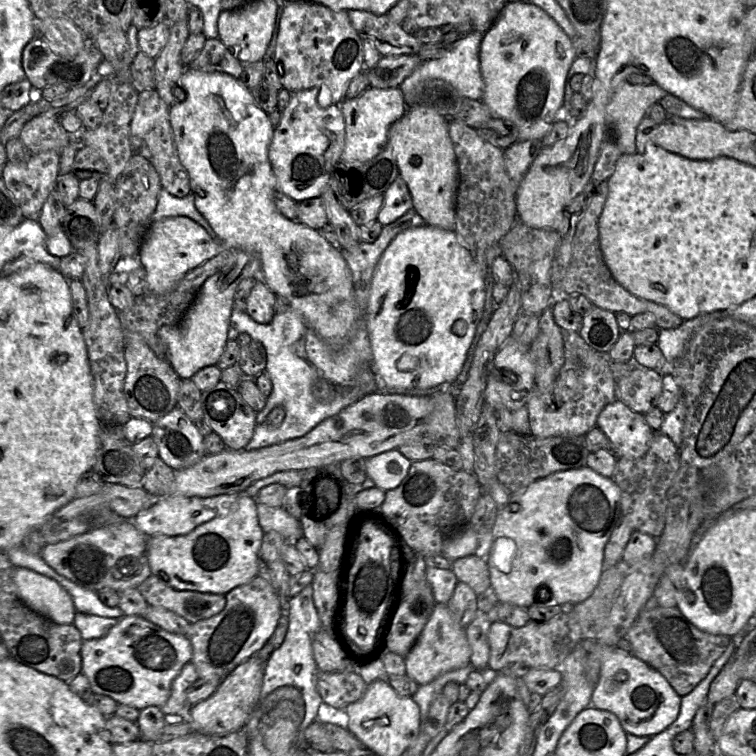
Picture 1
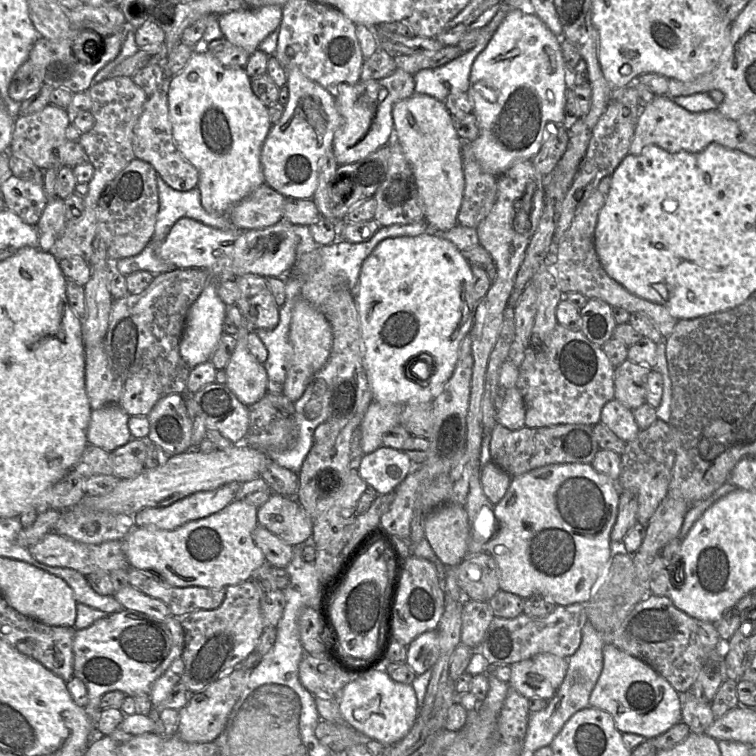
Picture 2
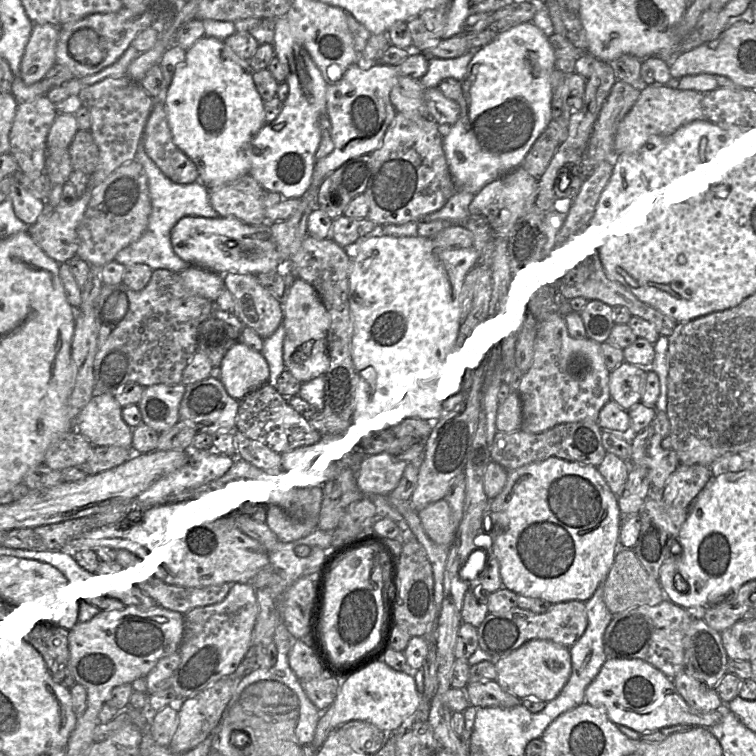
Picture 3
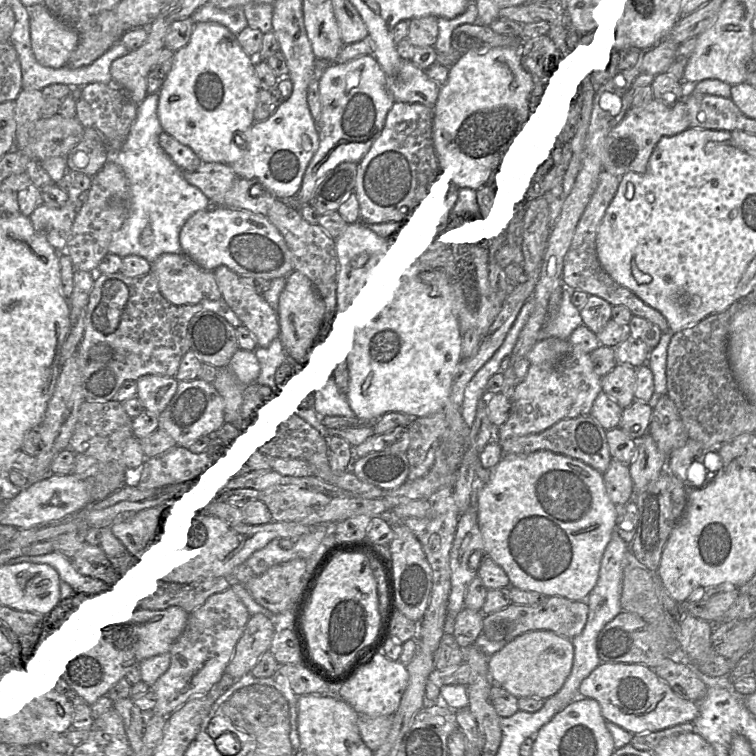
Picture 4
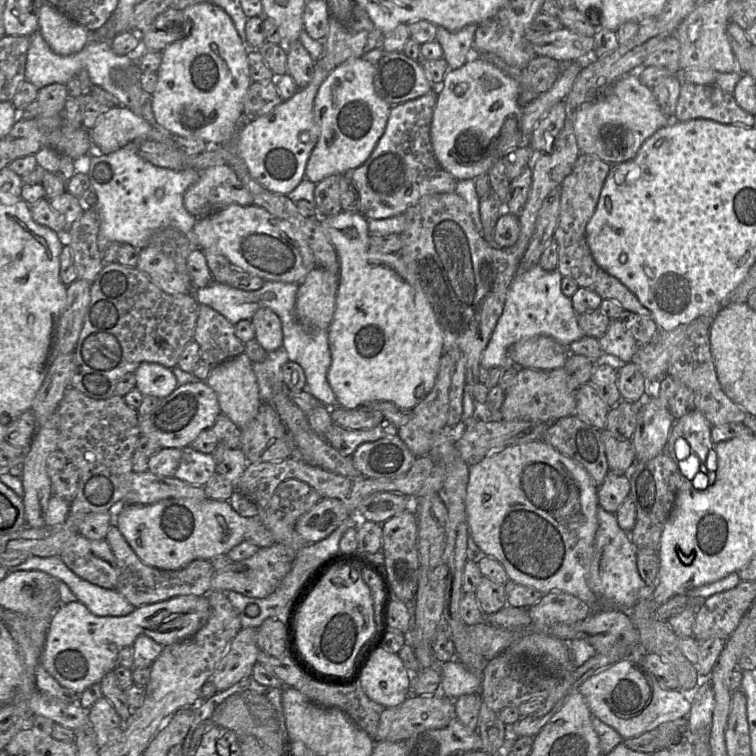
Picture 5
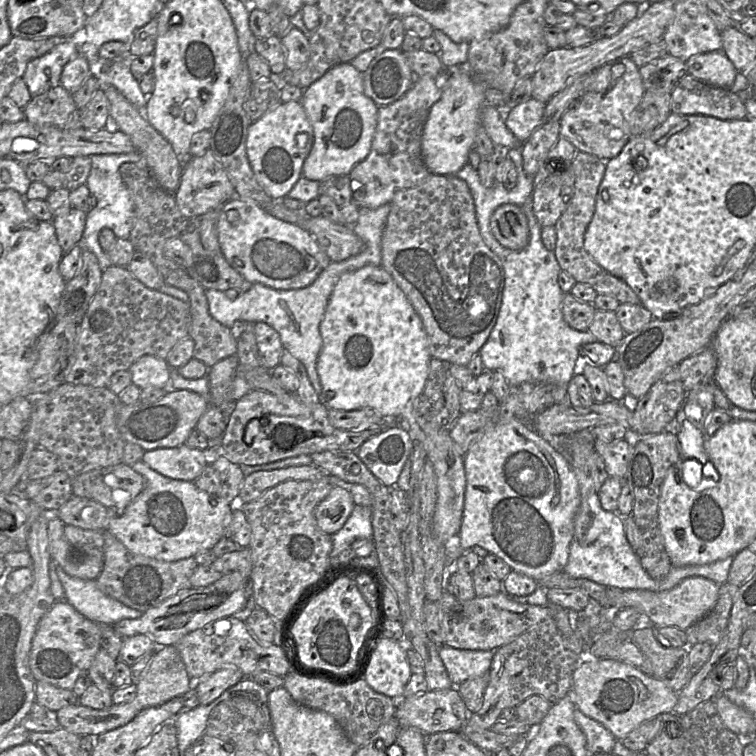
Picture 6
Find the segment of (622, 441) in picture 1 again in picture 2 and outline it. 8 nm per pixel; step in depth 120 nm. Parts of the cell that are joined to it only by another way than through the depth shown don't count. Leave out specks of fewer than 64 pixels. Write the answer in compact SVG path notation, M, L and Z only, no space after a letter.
M613 399L602 408L600 422L625 443L633 441L639 434L632 410Z

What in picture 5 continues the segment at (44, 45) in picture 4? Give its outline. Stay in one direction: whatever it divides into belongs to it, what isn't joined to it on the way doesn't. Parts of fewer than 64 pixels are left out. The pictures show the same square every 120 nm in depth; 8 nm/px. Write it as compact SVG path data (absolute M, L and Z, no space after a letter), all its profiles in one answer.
M48 3L39 10L38 24L43 39L59 55L78 53L91 39L91 32Z

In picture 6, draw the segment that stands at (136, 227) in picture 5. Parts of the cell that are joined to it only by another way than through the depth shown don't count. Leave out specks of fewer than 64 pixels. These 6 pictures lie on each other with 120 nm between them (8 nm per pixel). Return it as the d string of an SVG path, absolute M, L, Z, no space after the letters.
M136 151L122 154L96 154L91 156L91 161L91 171L85 184L90 193L97 198L98 204L87 213L85 229L78 245L90 250L97 257L100 269L104 272L113 266L113 263L99 243L100 231L109 228L117 238L129 240L133 227L133 198L122 180L119 169L124 163L135 163L138 167L145 168L145 162Z

